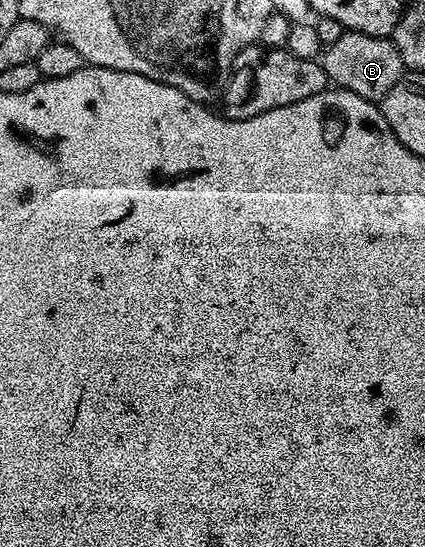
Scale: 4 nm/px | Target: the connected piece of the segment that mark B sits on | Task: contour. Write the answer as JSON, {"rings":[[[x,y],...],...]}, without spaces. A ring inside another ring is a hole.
{"rings":[[[349,30],[343,31],[342,36],[336,38],[336,42],[325,45],[320,63],[331,85],[375,102],[381,102],[388,90],[392,90],[392,86],[396,86],[396,82],[404,74],[402,56],[396,50],[393,39]]]}

